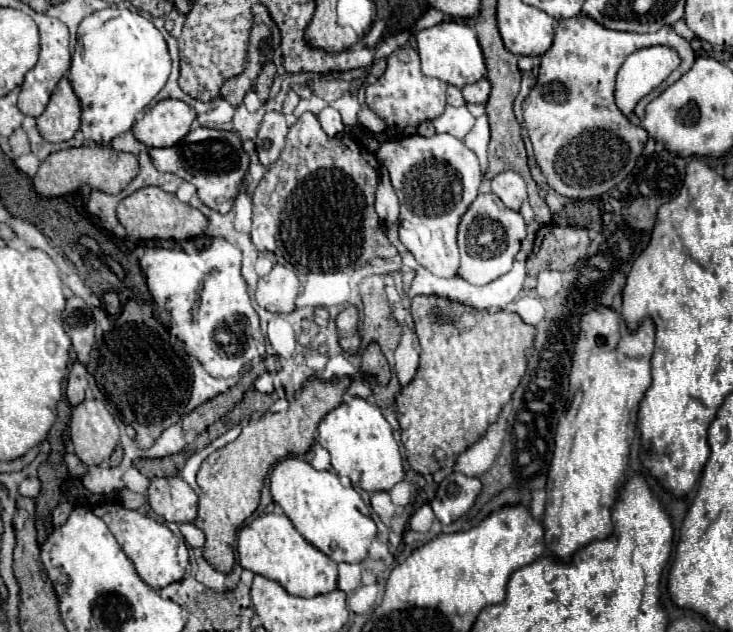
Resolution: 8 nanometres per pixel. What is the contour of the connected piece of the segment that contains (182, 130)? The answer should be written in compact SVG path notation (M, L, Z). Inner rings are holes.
M161 100L135 122L133 136L147 148L173 146L191 130L195 116L195 110L181 100Z

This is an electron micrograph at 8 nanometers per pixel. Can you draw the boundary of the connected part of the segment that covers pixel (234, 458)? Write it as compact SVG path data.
M311 378L301 390L299 398L289 404L287 412L263 414L261 418L249 420L237 440L227 446L215 450L205 458L201 470L197 472L199 484L199 514L195 518L195 526L205 534L203 558L219 572L229 574L235 564L235 544L237 544L237 528L257 510L263 480L269 468L289 456L301 456L309 450L309 440L313 444L315 430L323 416L341 404L345 388L349 386L349 378L339 382L321 382L319 378Z

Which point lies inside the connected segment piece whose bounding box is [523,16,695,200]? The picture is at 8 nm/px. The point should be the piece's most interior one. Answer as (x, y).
(584, 146)

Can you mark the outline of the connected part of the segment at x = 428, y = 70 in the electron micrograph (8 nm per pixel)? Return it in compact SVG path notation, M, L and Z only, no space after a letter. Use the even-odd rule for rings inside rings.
M441 22L433 28L417 32L417 52L421 56L421 70L425 76L439 78L447 84L463 88L471 82L479 82L487 76L487 64L477 42L477 34L463 22Z

